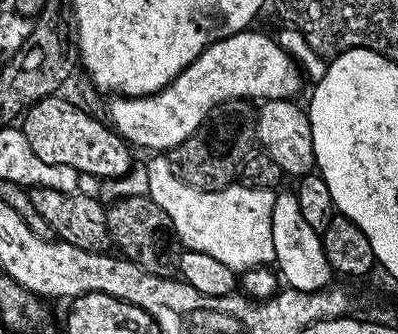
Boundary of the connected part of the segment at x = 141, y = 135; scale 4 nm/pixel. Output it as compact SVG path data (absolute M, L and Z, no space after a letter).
M251 31L234 32L232 36L226 36L223 40L213 42L193 63L185 66L185 70L181 70L181 74L177 74L177 78L173 78L173 82L169 82L160 92L155 92L151 96L112 99L115 101L109 104L111 126L136 149L170 150L188 140L199 129L204 118L217 105L224 104L226 100L262 102L298 97L299 87L305 84L305 80L295 59L279 45L278 39L274 35L266 36L263 32Z

